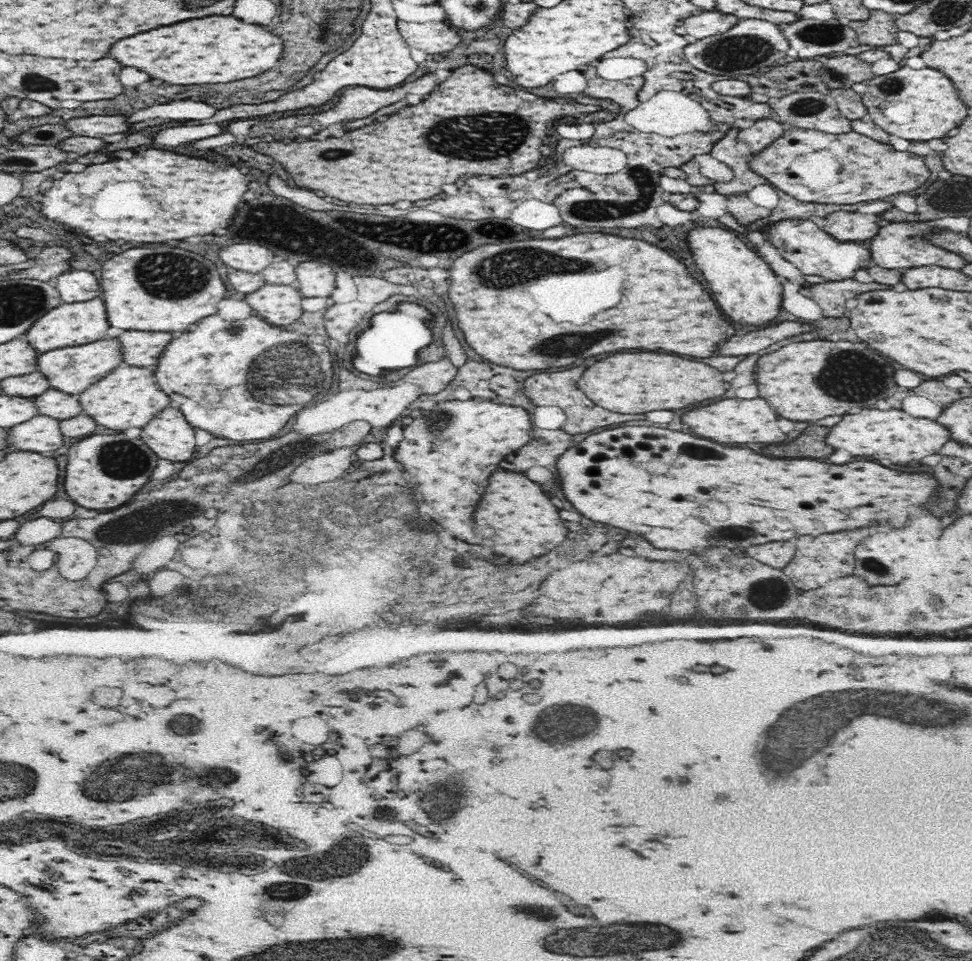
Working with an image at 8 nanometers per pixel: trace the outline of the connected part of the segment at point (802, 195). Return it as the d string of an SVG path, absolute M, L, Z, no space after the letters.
M788 127L778 140L748 158L747 166L775 188L802 202L818 204L856 204L884 199L898 192L920 188L930 172L918 156L896 151L857 132L828 133L820 130Z

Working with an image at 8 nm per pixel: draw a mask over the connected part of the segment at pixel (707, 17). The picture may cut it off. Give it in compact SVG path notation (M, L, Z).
M712 10L688 16L688 18L682 20L682 25L687 34L700 40L707 36L724 34L724 32L730 30L733 26L736 26L738 21L739 18L733 14Z

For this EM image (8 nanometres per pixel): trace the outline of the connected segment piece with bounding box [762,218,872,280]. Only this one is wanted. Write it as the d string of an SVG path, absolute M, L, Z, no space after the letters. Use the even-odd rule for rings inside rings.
M808 218L779 221L763 229L764 238L776 247L784 260L792 262L804 275L818 275L827 280L855 278L860 268L872 262L870 249L860 242L842 242Z

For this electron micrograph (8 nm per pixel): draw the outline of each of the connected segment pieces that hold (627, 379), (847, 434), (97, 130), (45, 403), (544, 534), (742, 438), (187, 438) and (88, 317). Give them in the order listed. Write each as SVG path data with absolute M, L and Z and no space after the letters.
M638 352L638 354L612 354L594 366L590 366L578 388L588 394L588 398L606 410L620 414L644 414L650 410L678 410L718 398L726 392L724 378L716 368L702 362L684 360L672 354L658 352Z
M862 410L852 416L842 416L842 422L832 428L828 434L828 444L836 450L848 450L854 456L866 456L872 460L890 460L890 464L910 466L920 462L930 454L938 454L938 450L950 440L950 432L932 420L908 416L902 410Z
M120 115L112 116L82 116L80 118L72 118L66 122L66 127L78 136L87 136L92 138L102 138L106 134L118 134L118 132L126 132L130 128L130 124L126 122L126 118Z
M49 389L34 398L37 414L43 414L56 420L68 420L83 413L80 397L77 393L62 393L62 390Z
M498 470L490 476L488 490L482 496L482 500L478 502L478 512L474 512L474 524L476 524L478 532L482 534L482 538L486 538L486 544L492 548L492 552L510 556L518 562L524 562L530 556L528 554L530 548L538 546L540 554L542 554L542 552L546 552L546 544L548 546L560 544L566 538L568 530L564 530L566 526L564 526L564 522L558 522L558 518L560 518L558 508L554 508L550 504L550 498L546 498L542 494L540 486L530 482L522 474L514 474L514 472L506 472L506 470Z
M726 398L716 404L686 412L682 422L688 424L694 434L722 444L746 444L746 442L772 444L772 442L782 442L786 438L786 434L780 432L778 428L778 414L762 398L752 398L752 400Z
M164 408L154 418L150 424L142 427L142 440L153 449L154 452L164 460L170 462L184 462L191 458L197 450L196 440L194 439L194 427L186 422L182 412L178 408Z
M94 297L82 302L62 302L41 316L26 332L24 338L32 343L38 353L45 354L49 350L56 350L57 348L90 344L94 341L107 339L109 328L110 322L105 309L105 301L102 297Z

